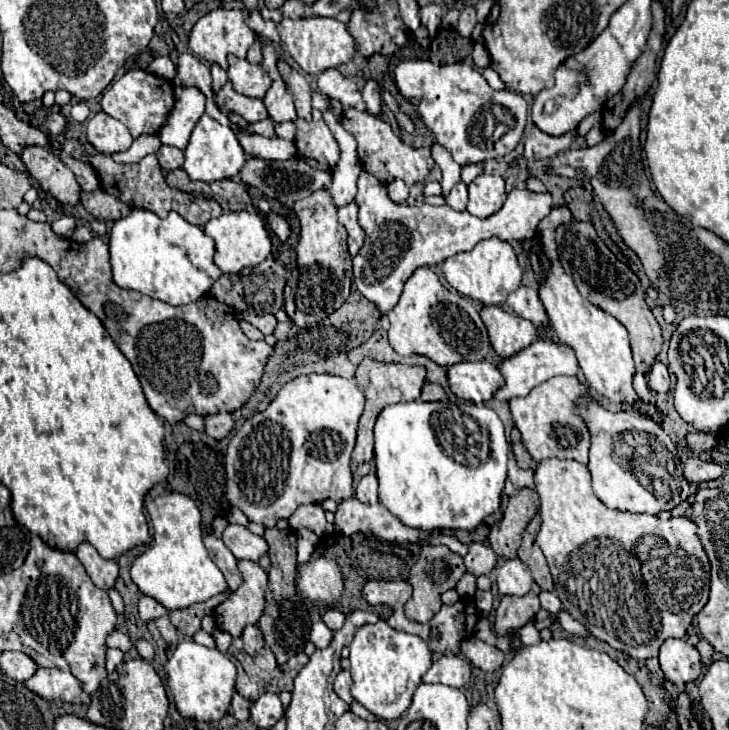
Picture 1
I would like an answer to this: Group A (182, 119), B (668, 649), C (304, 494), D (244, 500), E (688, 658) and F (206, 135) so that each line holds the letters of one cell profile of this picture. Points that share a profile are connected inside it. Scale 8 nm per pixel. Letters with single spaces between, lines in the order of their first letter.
A
B E
C D
F

